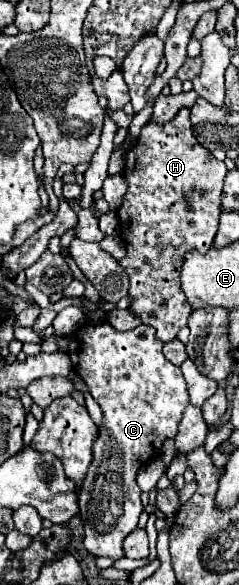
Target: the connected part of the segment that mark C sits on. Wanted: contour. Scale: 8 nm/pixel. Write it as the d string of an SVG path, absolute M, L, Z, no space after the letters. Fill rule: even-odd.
M85 322L77 332L69 334L67 354L75 372L89 386L91 396L103 410L103 424L99 426L97 440L93 444L93 462L79 488L79 508L85 526L85 548L93 556L109 556L113 560L123 558L123 540L137 528L137 520L143 512L141 490L137 486L137 472L147 462L159 458L163 442L175 438L183 410L189 404L187 384L181 368L173 366L163 356L163 342L155 336L153 326L139 326L129 332L115 330L109 322Z

